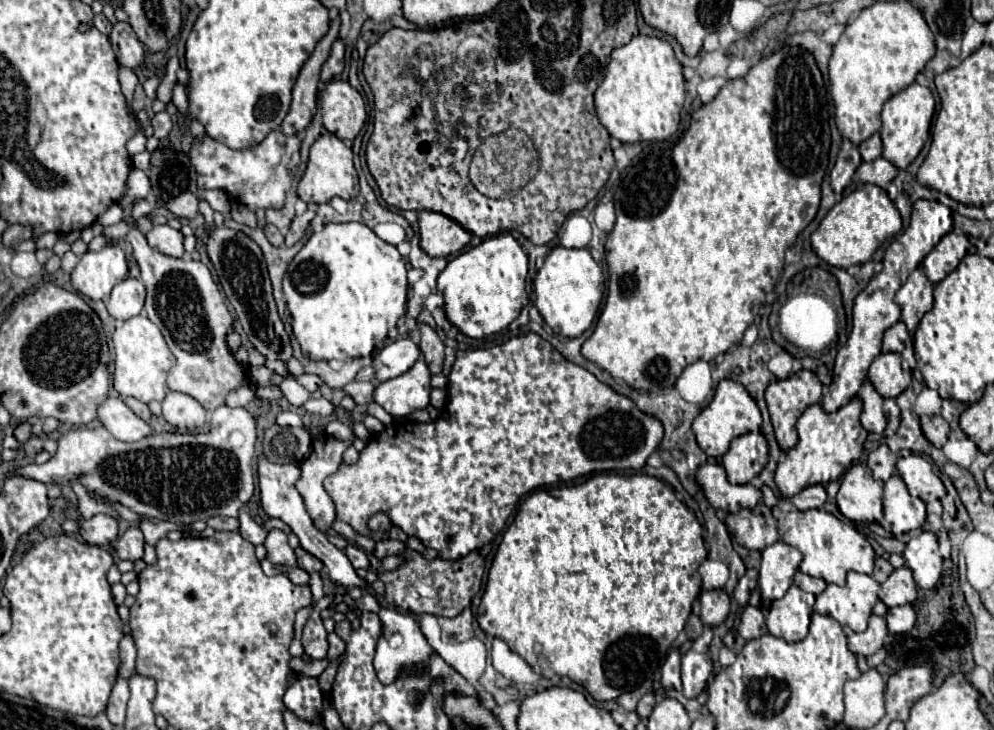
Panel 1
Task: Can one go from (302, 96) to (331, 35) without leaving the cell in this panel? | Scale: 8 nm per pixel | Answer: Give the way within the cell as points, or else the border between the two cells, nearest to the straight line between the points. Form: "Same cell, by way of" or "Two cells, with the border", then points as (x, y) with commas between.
Same cell, by way of (309, 85)

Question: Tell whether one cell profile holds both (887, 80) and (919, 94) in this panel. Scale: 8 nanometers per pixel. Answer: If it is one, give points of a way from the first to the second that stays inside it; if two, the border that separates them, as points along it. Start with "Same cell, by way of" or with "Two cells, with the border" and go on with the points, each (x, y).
Two cells, with the border (879, 132), (881, 130), (880, 116), (885, 103), (893, 95), (900, 93), (918, 80)

